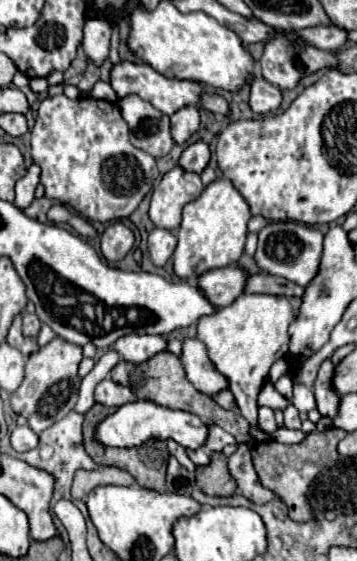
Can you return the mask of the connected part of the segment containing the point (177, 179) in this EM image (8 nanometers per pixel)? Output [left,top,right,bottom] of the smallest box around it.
[149,166,205,232]

